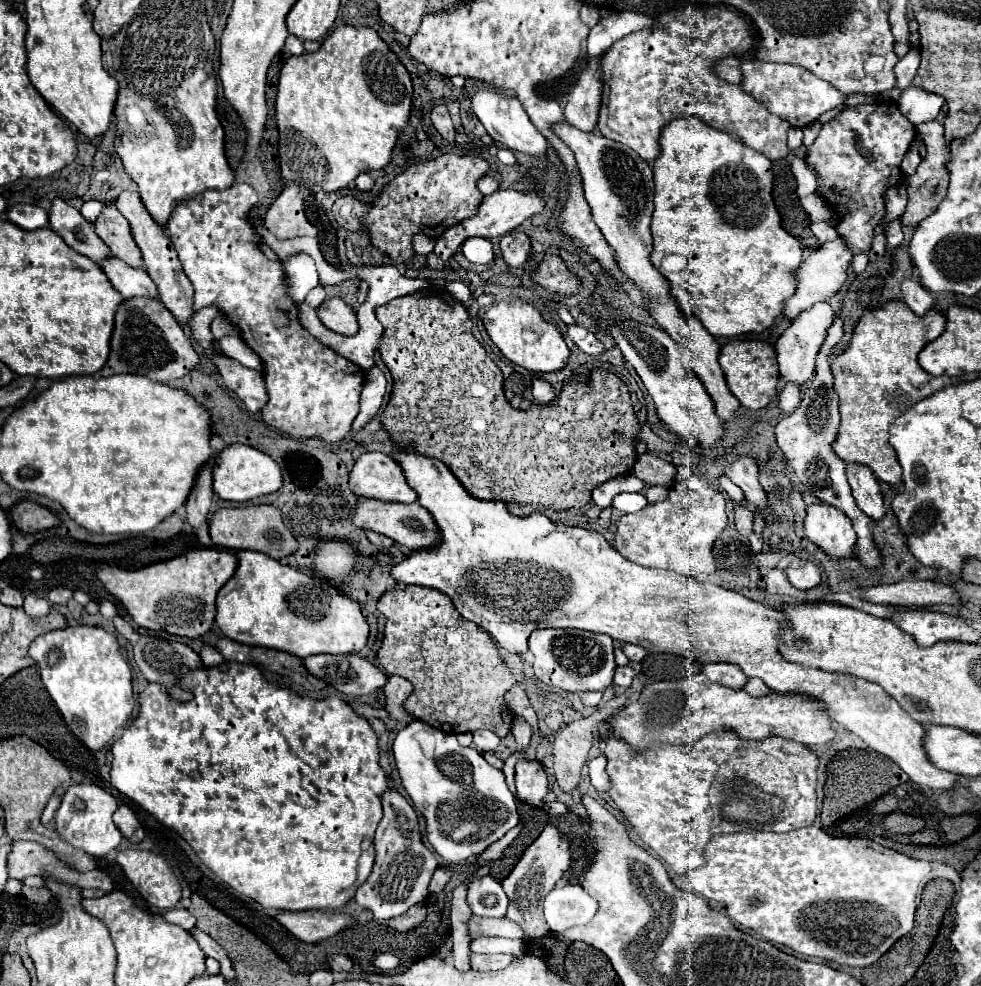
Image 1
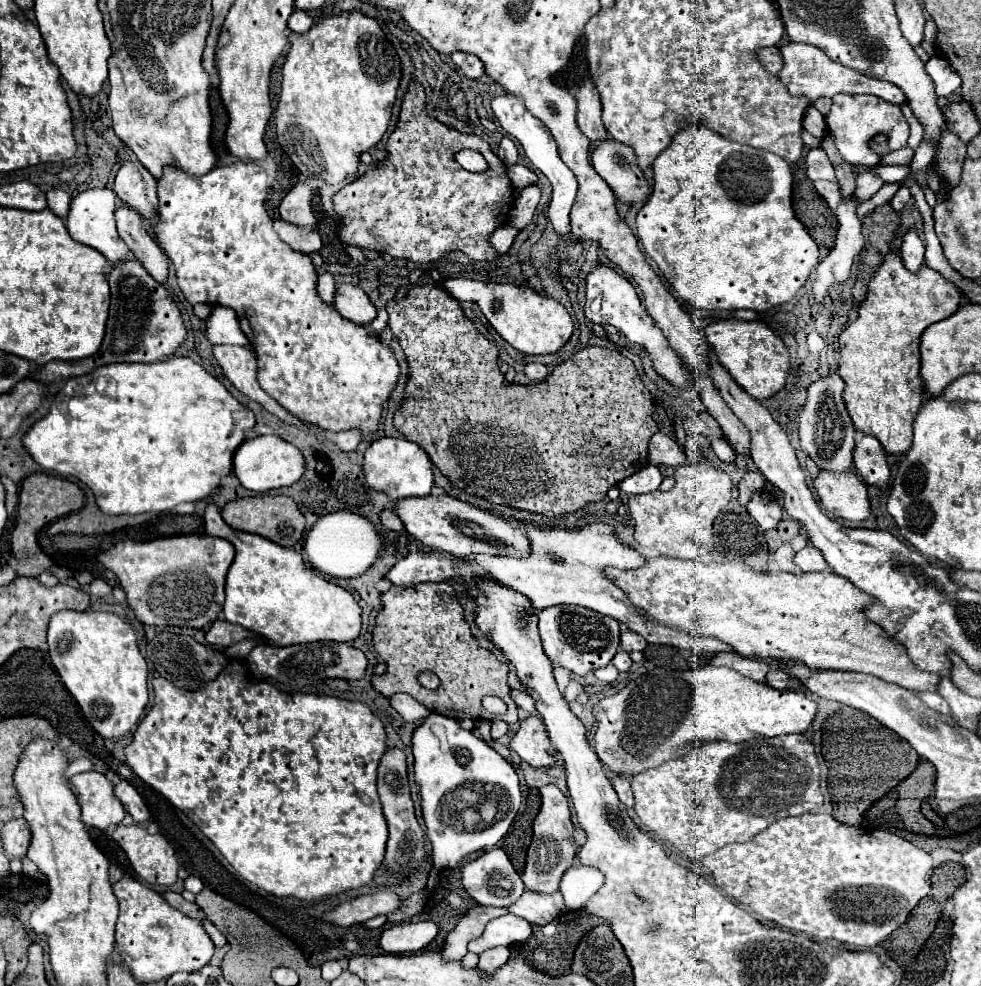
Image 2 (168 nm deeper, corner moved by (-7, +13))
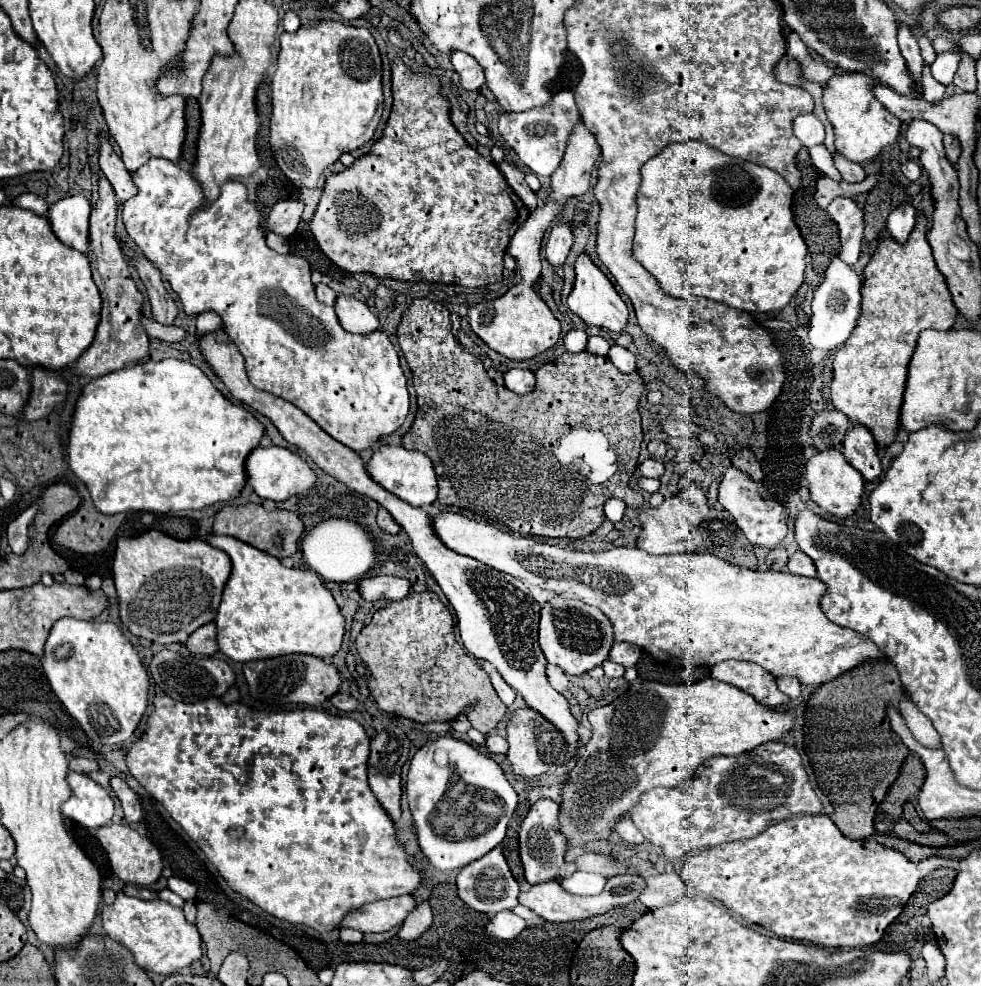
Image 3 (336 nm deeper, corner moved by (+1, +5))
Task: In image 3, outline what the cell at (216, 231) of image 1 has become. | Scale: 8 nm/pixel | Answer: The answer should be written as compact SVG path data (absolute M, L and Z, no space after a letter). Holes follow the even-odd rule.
M153 157L151 161L147 161L137 171L131 173L131 181L135 181L137 195L123 203L123 223L125 223L127 235L135 241L135 245L141 249L141 253L153 265L157 265L157 269L161 271L163 279L167 279L171 289L179 295L183 311L187 315L199 315L199 313L203 313L207 309L207 311L215 311L221 317L223 331L227 333L227 337L237 345L237 349L245 357L245 369L247 369L249 379L251 379L251 383L255 387L259 387L263 391L269 391L269 393L275 393L277 397L283 397L283 399L291 401L301 411L305 411L323 431L327 431L333 439L337 439L339 443L347 445L353 451L363 451L367 447L373 447L381 437L395 433L403 425L403 421L405 421L405 417L409 413L409 391L407 391L407 377L405 377L405 373L403 373L403 369L399 365L399 355L395 351L395 345L379 329L375 333L369 333L369 335L353 335L353 333L343 331L343 327L337 321L335 309L329 307L329 305L321 305L321 301L315 297L315 285L311 283L311 265L309 265L309 261L303 259L303 257L291 255L291 253L279 255L279 253L275 253L273 249L269 249L265 245L265 233L261 229L261 215L257 211L257 205L247 199L245 185L241 185L237 181L223 183L219 199L215 203L199 209L199 205L203 205L201 187L197 185L197 181L187 171L179 169L173 161L167 161L167 159L161 159L161 157L159 159Z

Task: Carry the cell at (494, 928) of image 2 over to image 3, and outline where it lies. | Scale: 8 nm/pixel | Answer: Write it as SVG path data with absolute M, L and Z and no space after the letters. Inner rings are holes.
M505 909L505 911L499 911L499 913L491 919L491 923L487 925L485 933L491 935L491 937L495 937L495 939L509 941L509 939L515 939L525 927L527 927L527 925L525 925L525 921L523 921L519 915L515 915L513 911Z

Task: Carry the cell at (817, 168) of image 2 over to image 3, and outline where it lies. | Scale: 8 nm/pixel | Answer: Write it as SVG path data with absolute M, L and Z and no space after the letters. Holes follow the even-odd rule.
M837 197L829 203L827 213L839 225L839 231L841 231L839 259L849 265L855 265L861 253L861 241L863 241L863 211L859 209L855 199Z

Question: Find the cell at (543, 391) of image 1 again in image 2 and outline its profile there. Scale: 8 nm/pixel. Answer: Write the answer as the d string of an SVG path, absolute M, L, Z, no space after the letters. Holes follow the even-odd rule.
M527 363L525 365L525 375L533 383L537 383L537 381L545 381L549 377L549 369L545 365L541 365L541 363Z

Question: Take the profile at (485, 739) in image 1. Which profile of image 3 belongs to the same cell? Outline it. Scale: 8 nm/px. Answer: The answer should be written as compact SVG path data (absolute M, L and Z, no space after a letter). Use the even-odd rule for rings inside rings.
M489 735L485 745L487 745L487 749L489 749L491 753L497 753L497 755L505 755L505 753L507 753L507 749L509 749L507 739L505 739L505 737L501 737L501 735Z

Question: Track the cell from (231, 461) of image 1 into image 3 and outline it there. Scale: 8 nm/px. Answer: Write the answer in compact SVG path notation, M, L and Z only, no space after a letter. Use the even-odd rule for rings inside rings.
M177 359L145 361L91 379L83 387L71 421L69 469L87 485L95 507L105 515L121 511L169 513L203 509L219 501L235 499L245 483L249 483L261 499L271 501L287 501L289 497L311 489L317 475L309 463L283 447L257 447L263 433L265 427L255 415L223 397L209 377L193 363Z

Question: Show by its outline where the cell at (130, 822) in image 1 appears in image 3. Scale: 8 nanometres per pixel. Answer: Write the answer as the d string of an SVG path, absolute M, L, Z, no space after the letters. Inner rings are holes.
M111 777L111 787L115 791L115 795L119 797L121 805L123 805L123 811L125 811L125 819L127 823L135 823L135 821L141 821L143 817L143 811L141 811L141 801L137 797L137 793L125 783L125 779L121 777Z

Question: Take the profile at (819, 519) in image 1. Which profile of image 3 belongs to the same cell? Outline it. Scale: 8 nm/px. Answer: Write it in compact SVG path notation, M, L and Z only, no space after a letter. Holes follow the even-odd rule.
M825 449L825 451L817 451L805 465L805 477L809 481L809 493L811 499L825 509L827 513L835 515L835 517L849 517L855 513L855 509L861 503L861 495L863 495L863 475L851 467L849 461L845 461L843 453L839 449Z

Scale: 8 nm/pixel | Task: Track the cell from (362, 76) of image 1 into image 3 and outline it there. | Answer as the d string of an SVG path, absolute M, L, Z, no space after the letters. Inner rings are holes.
M309 21L295 33L283 33L277 71L271 81L271 107L269 145L279 169L293 183L317 187L321 173L337 161L341 153L353 151L367 143L381 119L381 57L373 35L365 27L345 25L341 21Z

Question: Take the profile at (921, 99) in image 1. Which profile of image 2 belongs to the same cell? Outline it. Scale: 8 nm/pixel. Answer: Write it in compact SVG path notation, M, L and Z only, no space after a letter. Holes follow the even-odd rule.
M933 55L927 61L925 69L927 69L927 75L935 81L935 95L937 97L947 97L961 87L959 75L951 69L951 65L943 57Z

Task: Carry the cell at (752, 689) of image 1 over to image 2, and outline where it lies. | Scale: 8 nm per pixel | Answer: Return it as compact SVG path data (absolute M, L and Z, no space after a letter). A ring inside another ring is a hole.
M771 669L771 671L767 673L767 685L769 685L769 687L785 689L785 687L787 687L787 681L789 681L789 675L783 673L781 669Z

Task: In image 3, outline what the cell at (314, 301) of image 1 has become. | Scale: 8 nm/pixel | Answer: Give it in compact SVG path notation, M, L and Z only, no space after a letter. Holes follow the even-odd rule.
M323 283L317 285L317 299L319 301L323 301L325 305L333 305L335 303L335 297L337 297L337 293L331 287L327 287Z

